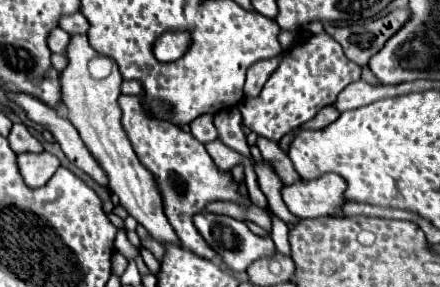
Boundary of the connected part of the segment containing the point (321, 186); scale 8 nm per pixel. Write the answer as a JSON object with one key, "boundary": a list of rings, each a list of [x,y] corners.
{"boundary":[[[325,174],[317,180],[299,180],[283,188],[283,200],[287,208],[301,218],[337,216],[343,204],[345,180],[337,174]]]}

